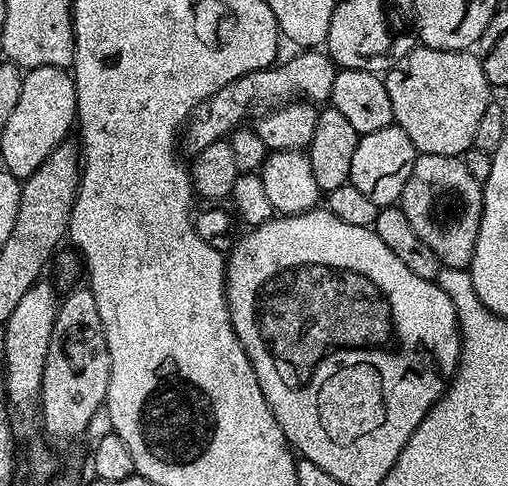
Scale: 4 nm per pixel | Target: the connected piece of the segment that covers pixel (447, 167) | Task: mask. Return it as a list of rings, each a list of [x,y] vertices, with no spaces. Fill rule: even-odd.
[[[419,153],[414,160],[412,175],[408,175],[400,198],[400,207],[412,223],[412,231],[432,247],[439,266],[466,269],[476,251],[476,239],[482,218],[483,182],[472,179],[461,156]]]

